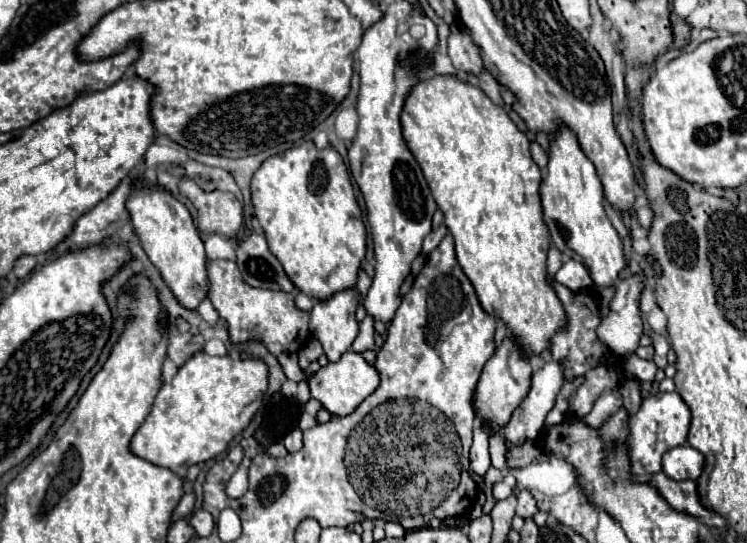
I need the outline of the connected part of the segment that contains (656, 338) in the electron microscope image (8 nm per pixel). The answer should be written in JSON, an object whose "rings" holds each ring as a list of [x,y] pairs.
{"rings":[[[651,331],[651,333],[649,333],[649,337],[651,337],[653,347],[655,347],[655,357],[653,357],[653,361],[655,361],[655,365],[657,365],[657,367],[665,369],[665,365],[667,365],[667,363],[665,363],[665,359],[667,359],[669,343],[667,343],[665,335],[661,335],[661,333],[657,333],[657,331]]]}

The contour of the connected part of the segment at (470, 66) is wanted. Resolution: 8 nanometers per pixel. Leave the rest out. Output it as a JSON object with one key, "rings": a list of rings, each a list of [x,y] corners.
{"rings":[[[449,25],[451,35],[447,39],[449,43],[449,57],[451,63],[457,71],[467,71],[473,75],[485,73],[487,67],[483,63],[483,55],[481,49],[475,45],[475,41],[471,39],[471,35],[467,33],[467,29],[463,25]]]}

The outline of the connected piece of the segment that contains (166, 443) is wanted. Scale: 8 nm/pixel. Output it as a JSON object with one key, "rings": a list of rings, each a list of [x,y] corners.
{"rings":[[[205,351],[195,353],[173,377],[171,383],[165,383],[155,397],[153,409],[147,415],[145,423],[139,427],[131,441],[131,451],[147,459],[155,465],[167,467],[167,469],[179,469],[181,465],[193,465],[193,463],[205,463],[213,459],[215,455],[223,453],[233,437],[237,437],[253,419],[257,409],[261,407],[263,393],[267,391],[267,377],[269,369],[265,361],[259,357],[247,357],[233,361],[229,355],[225,357],[211,357]]]}

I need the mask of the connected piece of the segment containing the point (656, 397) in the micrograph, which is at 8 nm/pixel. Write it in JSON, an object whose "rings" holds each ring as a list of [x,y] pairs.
{"rings":[[[677,391],[651,393],[643,399],[639,411],[635,415],[631,415],[631,419],[629,419],[631,435],[629,435],[627,445],[631,449],[631,477],[633,477],[633,481],[639,481],[661,471],[663,453],[687,443],[689,423],[691,423],[691,411]]]}

